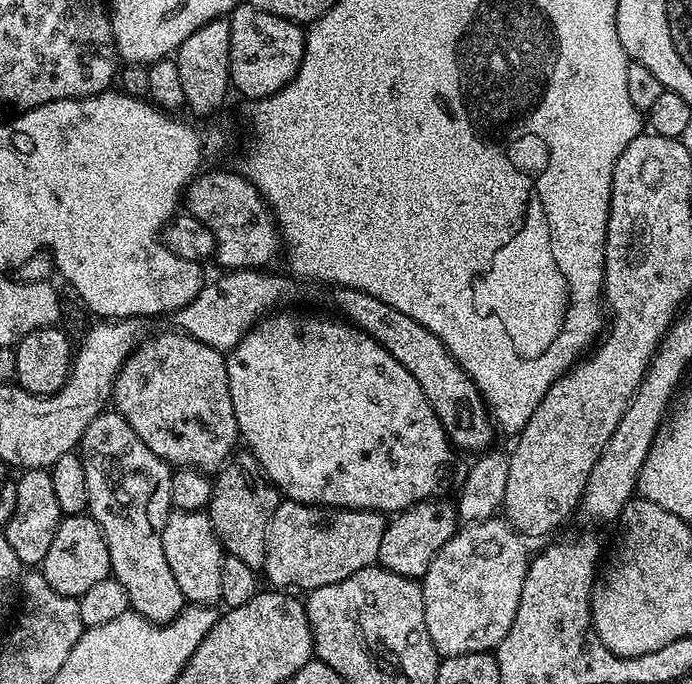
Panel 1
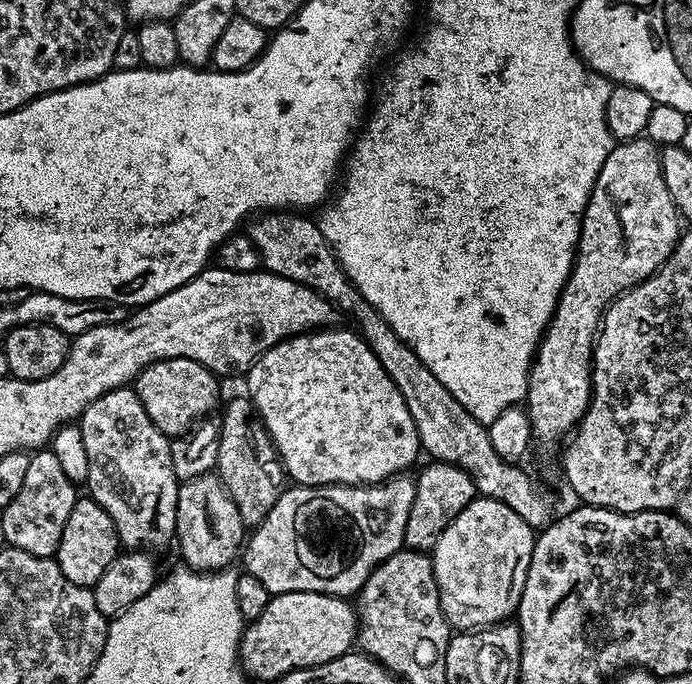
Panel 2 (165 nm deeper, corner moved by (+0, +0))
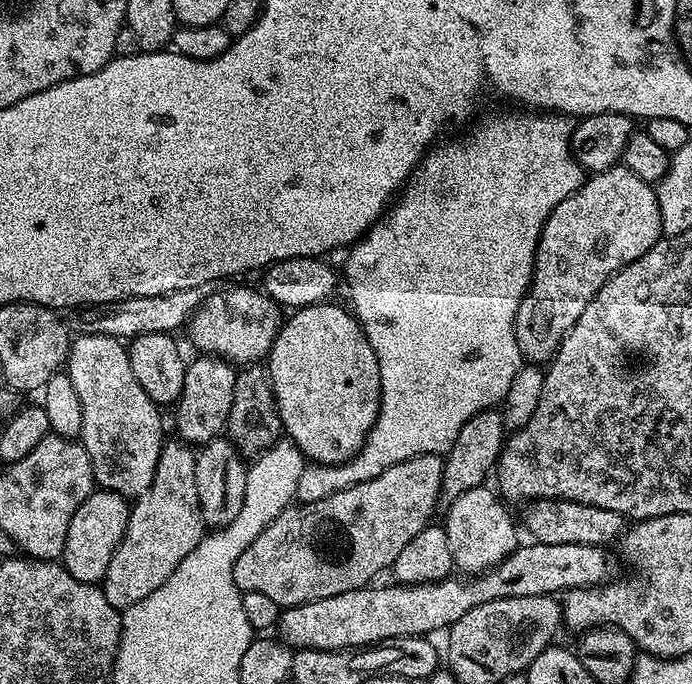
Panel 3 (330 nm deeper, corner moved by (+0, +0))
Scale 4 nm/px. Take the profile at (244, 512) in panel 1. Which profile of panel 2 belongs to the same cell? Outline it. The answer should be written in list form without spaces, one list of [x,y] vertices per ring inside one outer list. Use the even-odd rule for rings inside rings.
[[[240,394],[226,404],[223,405],[224,421],[220,424],[215,471],[226,486],[230,498],[234,498],[234,506],[238,506],[242,522],[246,526],[255,526],[264,521],[270,510],[274,510],[274,502],[278,502],[284,493],[286,473],[266,426],[247,395]]]

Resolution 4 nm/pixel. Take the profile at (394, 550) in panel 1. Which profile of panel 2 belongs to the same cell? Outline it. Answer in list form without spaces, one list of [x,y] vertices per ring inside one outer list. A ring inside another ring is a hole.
[[[428,462],[420,476],[415,477],[415,482],[414,506],[410,506],[410,518],[406,518],[404,548],[413,552],[431,553],[438,538],[442,538],[442,530],[446,530],[446,526],[452,524],[452,519],[462,514],[462,510],[466,510],[472,500],[477,499],[478,493],[472,475],[457,464]]]

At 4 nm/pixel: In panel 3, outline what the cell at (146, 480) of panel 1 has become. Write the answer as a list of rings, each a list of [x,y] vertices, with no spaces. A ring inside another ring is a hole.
[[[106,334],[77,335],[68,352],[66,371],[70,382],[74,382],[78,402],[82,402],[82,430],[78,439],[86,454],[90,454],[93,481],[101,489],[116,492],[125,498],[141,496],[154,478],[166,435],[164,436],[164,424],[160,421],[161,409],[148,397],[146,390],[138,386],[138,378],[134,378],[127,347],[117,337]]]

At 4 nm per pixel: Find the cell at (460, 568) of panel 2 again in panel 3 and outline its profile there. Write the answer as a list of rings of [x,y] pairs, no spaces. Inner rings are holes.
[[[488,486],[466,490],[462,498],[447,505],[448,521],[443,521],[446,538],[450,542],[452,563],[464,574],[479,574],[502,562],[518,547],[516,524],[508,513],[509,505]]]

